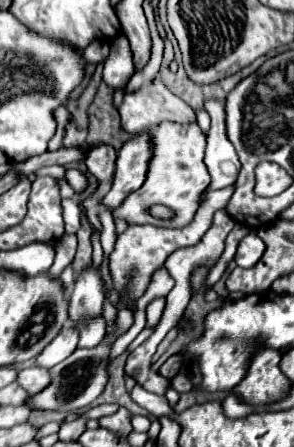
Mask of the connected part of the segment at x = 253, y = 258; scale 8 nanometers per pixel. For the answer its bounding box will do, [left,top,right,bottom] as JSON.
[234,234,264,268]

